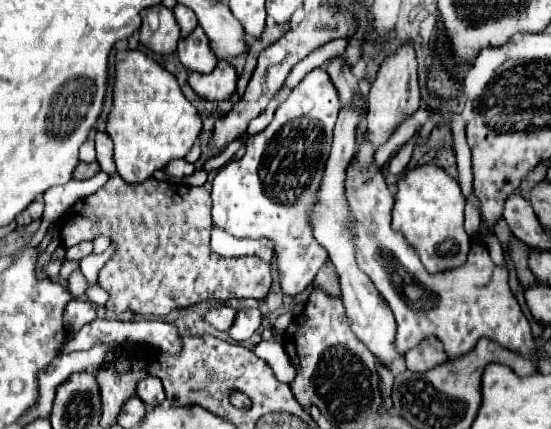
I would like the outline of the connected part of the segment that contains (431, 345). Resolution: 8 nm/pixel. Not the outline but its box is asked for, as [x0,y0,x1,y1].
[406,336,448,372]

